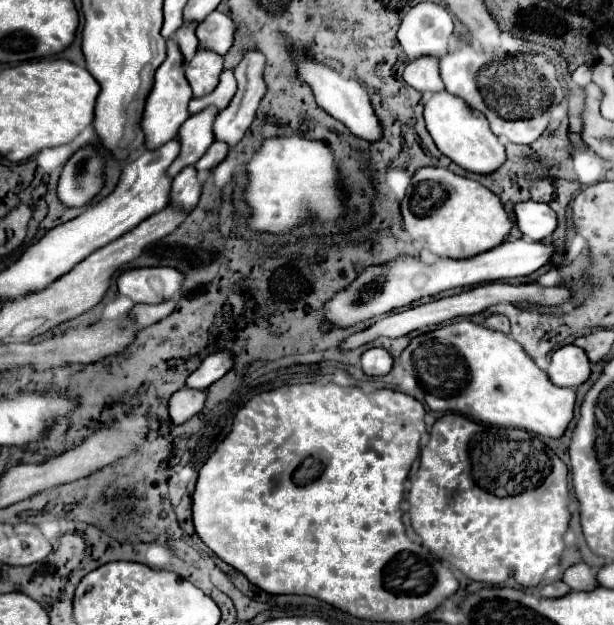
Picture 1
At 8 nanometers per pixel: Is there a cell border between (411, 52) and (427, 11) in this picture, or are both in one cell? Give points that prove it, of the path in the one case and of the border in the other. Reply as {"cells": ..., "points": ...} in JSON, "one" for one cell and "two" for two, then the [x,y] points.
{"cells":"one","points":[[411,45]]}

